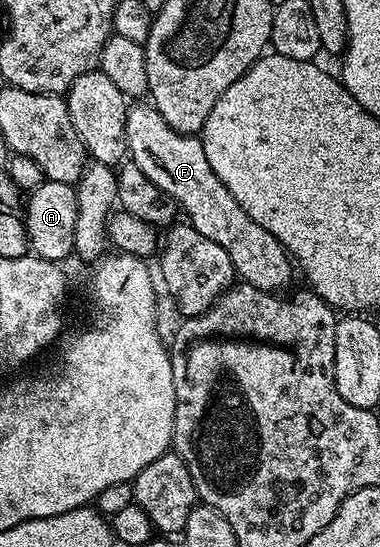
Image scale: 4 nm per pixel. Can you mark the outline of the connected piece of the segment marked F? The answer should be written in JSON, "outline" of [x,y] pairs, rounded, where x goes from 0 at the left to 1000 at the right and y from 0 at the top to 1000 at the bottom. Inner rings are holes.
{"outline":[[[361,185],[329,205],[329,272],[347,298],[366,302],[405,338],[418,338],[429,353],[453,360],[482,393],[487,386],[484,399],[497,413],[595,459],[632,516],[721,536],[753,530],[766,483],[761,461],[732,437],[703,426],[703,419],[692,419],[692,411],[671,411],[671,404],[639,389],[597,338],[566,324],[555,294],[545,294],[545,280],[518,247],[484,247],[450,236],[450,229],[439,229],[389,186]]]}

